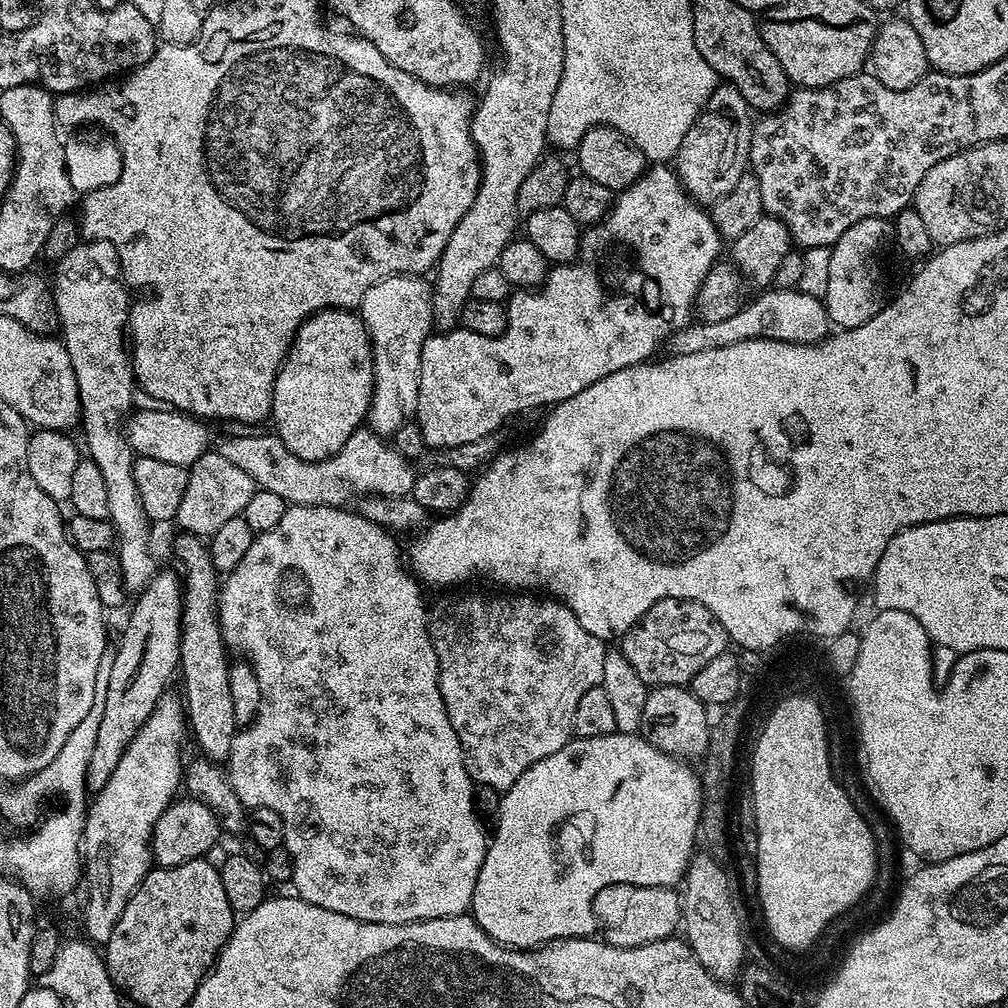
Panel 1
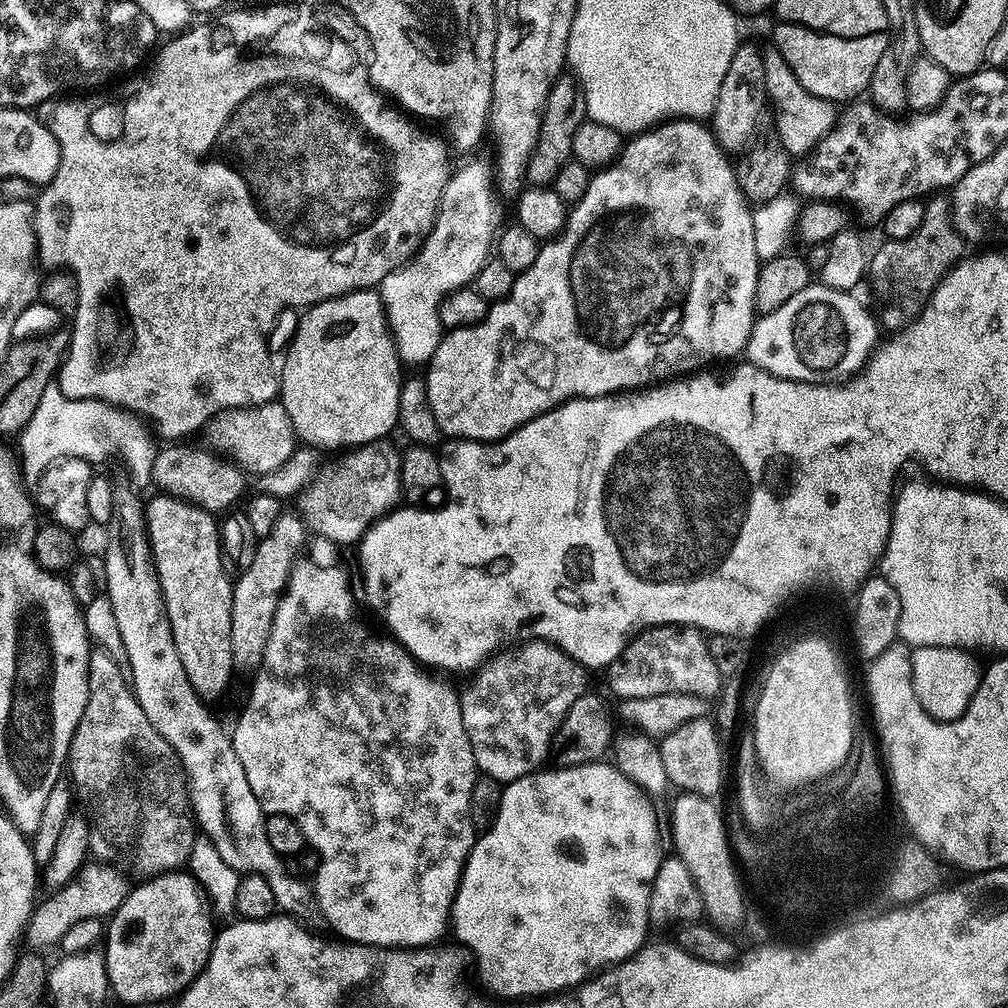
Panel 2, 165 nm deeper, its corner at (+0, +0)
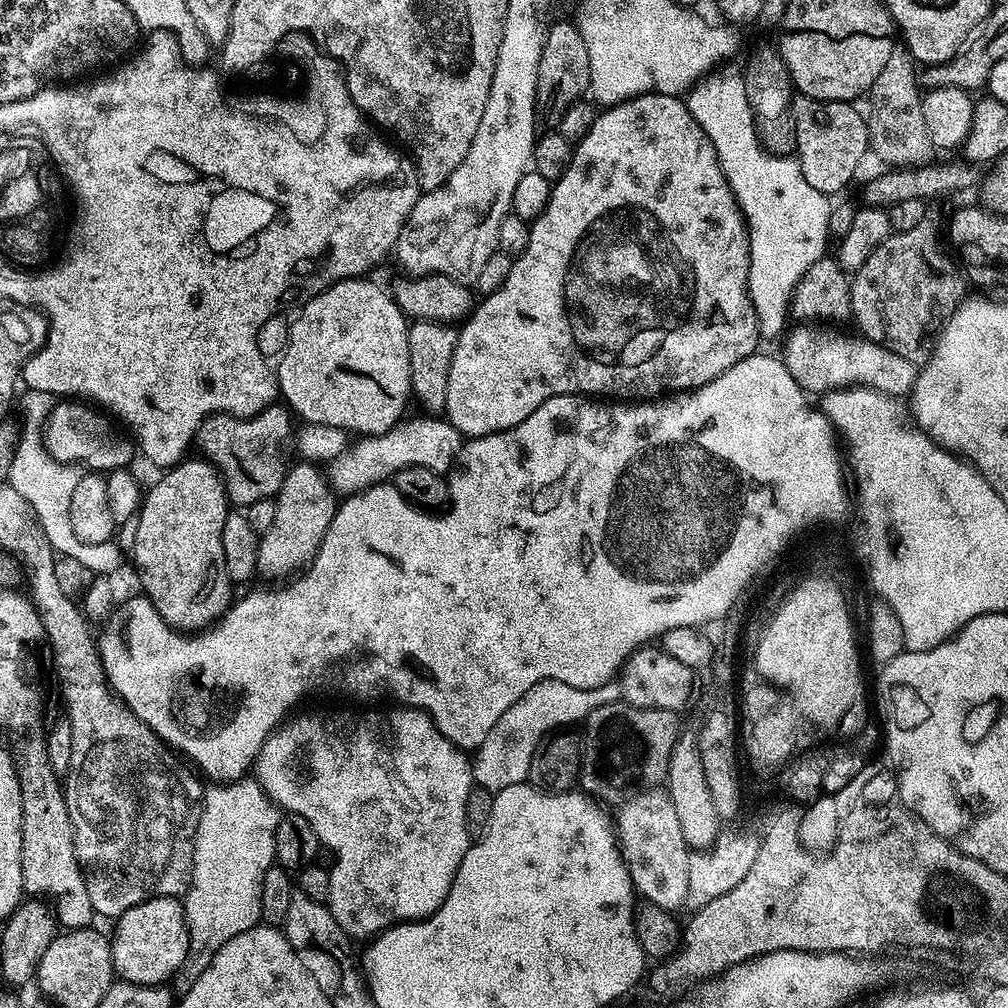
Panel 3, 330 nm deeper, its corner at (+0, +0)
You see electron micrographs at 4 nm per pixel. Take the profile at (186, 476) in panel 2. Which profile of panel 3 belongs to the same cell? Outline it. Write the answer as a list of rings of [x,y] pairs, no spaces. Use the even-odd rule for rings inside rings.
[[[283,407],[263,408],[257,416],[205,416],[194,437],[205,457],[224,481],[224,495],[229,505],[247,506],[259,500],[271,500],[280,491],[285,469],[272,468],[272,447],[288,432],[289,413]],[[284,412],[285,413],[284,413]],[[288,415],[288,416],[287,416]],[[240,468],[244,472],[240,472]],[[241,504],[241,505],[240,505]]]

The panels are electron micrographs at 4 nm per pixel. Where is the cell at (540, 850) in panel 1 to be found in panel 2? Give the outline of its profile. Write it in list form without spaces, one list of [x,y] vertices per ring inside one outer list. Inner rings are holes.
[[[589,760],[584,764],[545,767],[543,770],[533,770],[527,775],[507,781],[500,793],[500,804],[491,817],[492,825],[489,826],[488,832],[481,831],[477,835],[468,861],[464,863],[464,870],[460,874],[460,885],[456,888],[456,897],[452,903],[450,928],[453,933],[456,931],[457,938],[476,955],[481,978],[502,996],[516,994],[536,996],[565,989],[579,983],[596,969],[619,958],[631,956],[645,943],[646,937],[640,927],[646,924],[646,920],[643,915],[640,917],[628,912],[628,891],[638,887],[639,884],[651,885],[652,879],[656,877],[656,871],[660,869],[662,859],[660,824],[656,821],[656,812],[652,809],[651,802],[648,801],[651,800],[649,793],[639,788],[630,778],[626,778],[626,774],[619,772],[615,763],[604,763],[600,760]]]

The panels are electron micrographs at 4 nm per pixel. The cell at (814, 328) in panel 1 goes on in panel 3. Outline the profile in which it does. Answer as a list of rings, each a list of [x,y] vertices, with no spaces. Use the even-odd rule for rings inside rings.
[[[800,322],[795,327],[784,344],[782,359],[805,393],[823,394],[863,386],[892,398],[909,395],[908,383],[915,377],[918,368],[906,358],[872,340],[865,340],[863,335],[851,336],[848,332],[835,332],[832,326],[819,328],[822,326],[816,322]]]

